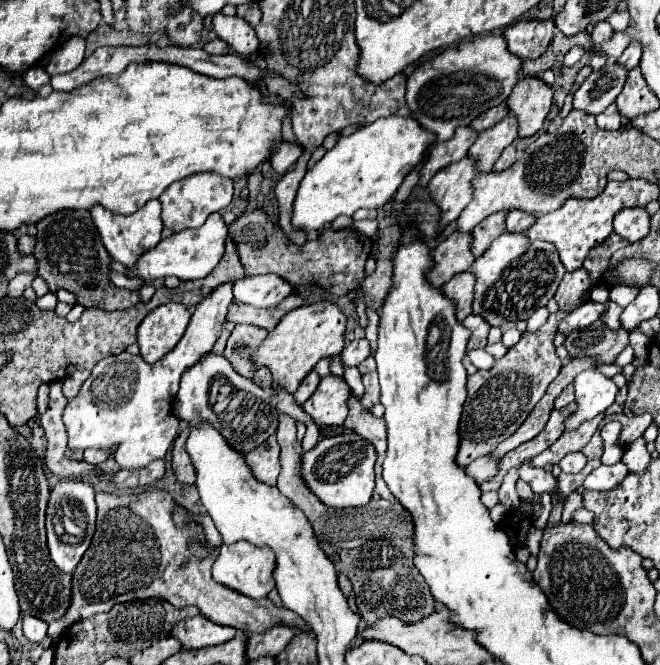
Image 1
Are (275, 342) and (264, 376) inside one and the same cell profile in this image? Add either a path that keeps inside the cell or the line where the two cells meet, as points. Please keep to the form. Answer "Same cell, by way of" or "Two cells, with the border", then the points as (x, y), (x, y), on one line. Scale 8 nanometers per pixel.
Two cells, with the border (268, 331), (265, 340), (261, 342), (257, 351), (253, 352), (251, 360), (254, 369), (265, 367), (271, 372), (272, 384), (269, 391)

